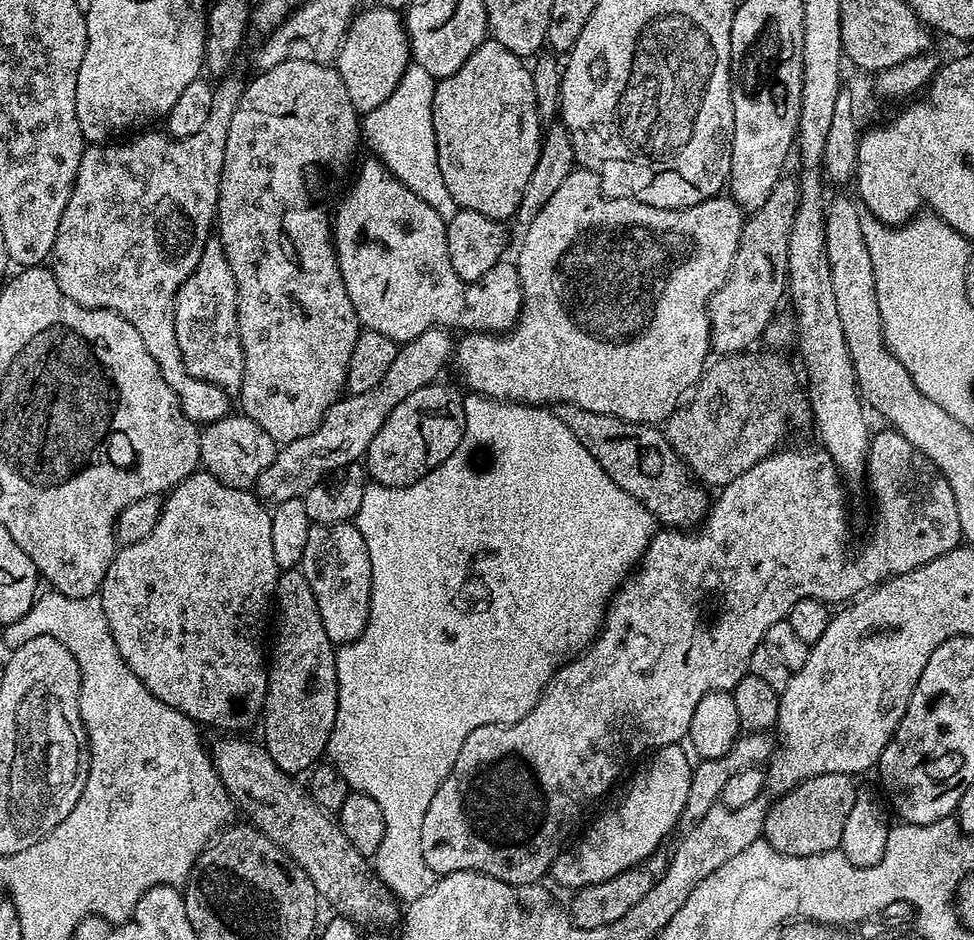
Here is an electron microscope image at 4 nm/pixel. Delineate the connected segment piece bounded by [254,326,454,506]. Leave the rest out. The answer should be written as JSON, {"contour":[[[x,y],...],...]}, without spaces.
{"contour":[[[439,326],[399,345],[394,362],[390,362],[390,370],[386,370],[382,382],[378,382],[374,390],[366,390],[366,394],[357,396],[345,395],[337,400],[324,415],[318,430],[306,434],[306,438],[298,438],[283,445],[277,451],[274,462],[270,462],[270,466],[266,466],[266,470],[262,470],[262,474],[256,479],[256,495],[261,501],[277,506],[287,499],[303,497],[325,478],[357,463],[367,453],[370,442],[374,442],[374,434],[382,430],[382,422],[390,418],[390,410],[394,410],[398,402],[410,398],[414,390],[422,390],[422,386],[437,383],[441,379],[440,371],[447,364],[449,367],[453,356],[453,333]]]}

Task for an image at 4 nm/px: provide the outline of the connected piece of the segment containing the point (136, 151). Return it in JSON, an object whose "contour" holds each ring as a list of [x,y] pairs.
{"contour":[[[236,74],[223,77],[219,84],[214,90],[214,103],[212,103],[210,110],[210,118],[206,118],[202,130],[198,130],[198,134],[190,134],[190,138],[178,140],[163,131],[160,131],[161,133],[144,132],[141,136],[126,141],[125,144],[108,142],[85,147],[82,162],[78,162],[78,174],[74,178],[70,202],[66,202],[66,210],[62,210],[62,222],[58,222],[58,238],[54,238],[50,257],[50,267],[58,282],[58,290],[62,290],[62,294],[66,294],[66,298],[78,302],[83,308],[105,308],[111,312],[117,312],[119,316],[126,318],[126,322],[130,322],[130,326],[134,326],[134,330],[138,330],[138,334],[142,334],[142,343],[146,345],[146,350],[150,350],[154,362],[158,362],[158,370],[162,374],[162,378],[166,378],[166,386],[170,386],[170,390],[174,390],[186,418],[190,418],[198,426],[218,422],[230,412],[230,408],[228,408],[229,393],[210,382],[202,382],[202,378],[194,378],[194,374],[190,374],[186,370],[186,362],[182,362],[182,350],[178,350],[178,334],[174,334],[176,295],[182,286],[182,282],[186,282],[186,278],[190,278],[190,274],[198,266],[198,262],[202,258],[202,250],[214,232],[216,203],[220,193],[220,175],[226,154],[226,130],[230,130],[230,118],[234,118],[234,110],[238,110],[238,102],[244,93],[245,81],[239,80]]]}

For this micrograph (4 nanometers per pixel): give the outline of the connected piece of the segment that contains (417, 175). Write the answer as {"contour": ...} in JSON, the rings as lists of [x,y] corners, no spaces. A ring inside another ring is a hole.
{"contour":[[[409,63],[402,74],[394,94],[382,102],[382,106],[374,106],[374,110],[363,113],[362,136],[373,148],[375,159],[387,168],[388,173],[398,182],[402,182],[430,210],[438,210],[445,222],[458,211],[450,189],[442,179],[442,170],[438,170],[438,146],[434,142],[434,118],[432,117],[432,99],[436,89],[437,77],[431,76],[423,66]]]}

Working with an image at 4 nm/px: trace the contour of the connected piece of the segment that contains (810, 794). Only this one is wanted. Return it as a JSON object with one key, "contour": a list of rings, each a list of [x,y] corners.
{"contour":[[[827,772],[794,785],[790,791],[769,803],[768,812],[764,815],[763,839],[774,846],[778,854],[813,856],[837,851],[858,789],[852,783],[853,777]]]}

